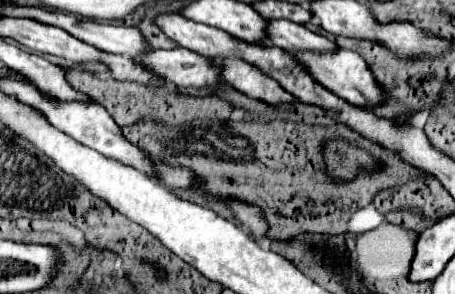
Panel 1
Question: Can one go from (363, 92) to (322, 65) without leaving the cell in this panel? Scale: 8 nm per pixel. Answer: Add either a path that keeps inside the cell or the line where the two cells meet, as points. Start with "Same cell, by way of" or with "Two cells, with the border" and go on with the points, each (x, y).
Same cell, by way of (364, 90), (352, 79), (342, 74)

